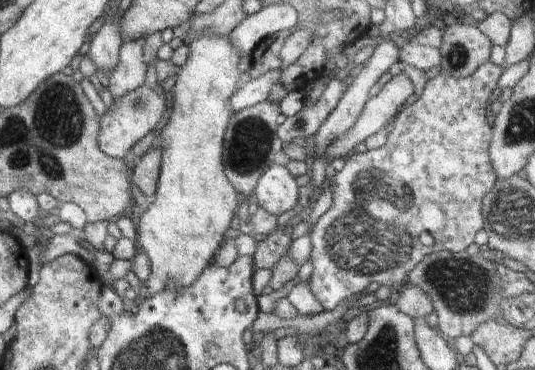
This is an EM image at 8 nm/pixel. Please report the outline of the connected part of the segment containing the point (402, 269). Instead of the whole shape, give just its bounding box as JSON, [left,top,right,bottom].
[309,61,504,311]

